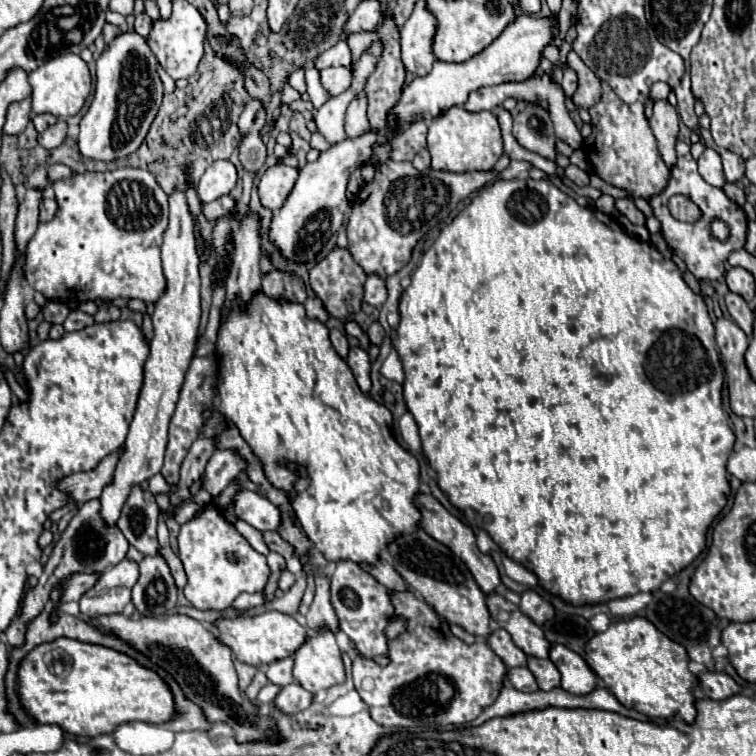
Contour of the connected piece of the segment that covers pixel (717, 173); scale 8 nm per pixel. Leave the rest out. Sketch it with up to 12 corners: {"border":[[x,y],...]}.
{"border":[[706,148],[698,172],[712,186],[726,184],[720,154]]}

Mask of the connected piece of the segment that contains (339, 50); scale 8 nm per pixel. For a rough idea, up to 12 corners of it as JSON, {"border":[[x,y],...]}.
{"border":[[344,40],[324,52],[315,67],[348,67],[352,59]]}

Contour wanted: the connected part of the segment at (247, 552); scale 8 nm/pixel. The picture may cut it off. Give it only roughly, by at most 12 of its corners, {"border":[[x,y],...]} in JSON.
{"border":[[212,504],[182,524],[184,596],[226,610],[270,568]]}

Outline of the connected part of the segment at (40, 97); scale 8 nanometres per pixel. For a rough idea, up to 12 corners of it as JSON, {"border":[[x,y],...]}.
{"border":[[62,54],[28,74],[32,110],[78,114],[92,90],[88,64]]}

